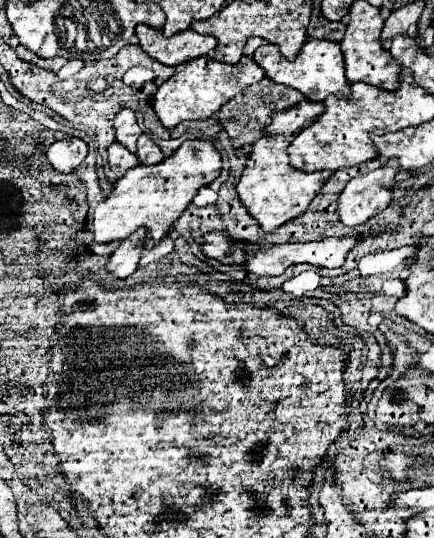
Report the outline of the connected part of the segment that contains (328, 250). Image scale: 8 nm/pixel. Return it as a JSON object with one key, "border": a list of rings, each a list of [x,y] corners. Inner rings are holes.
{"border":[[[331,237],[321,239],[315,243],[283,243],[283,245],[257,245],[257,243],[245,243],[245,249],[249,249],[249,261],[245,261],[245,269],[255,275],[281,275],[287,267],[297,263],[309,263],[313,267],[341,267],[345,263],[347,253],[357,245],[359,237]],[[261,249],[261,253],[257,253]]]}

